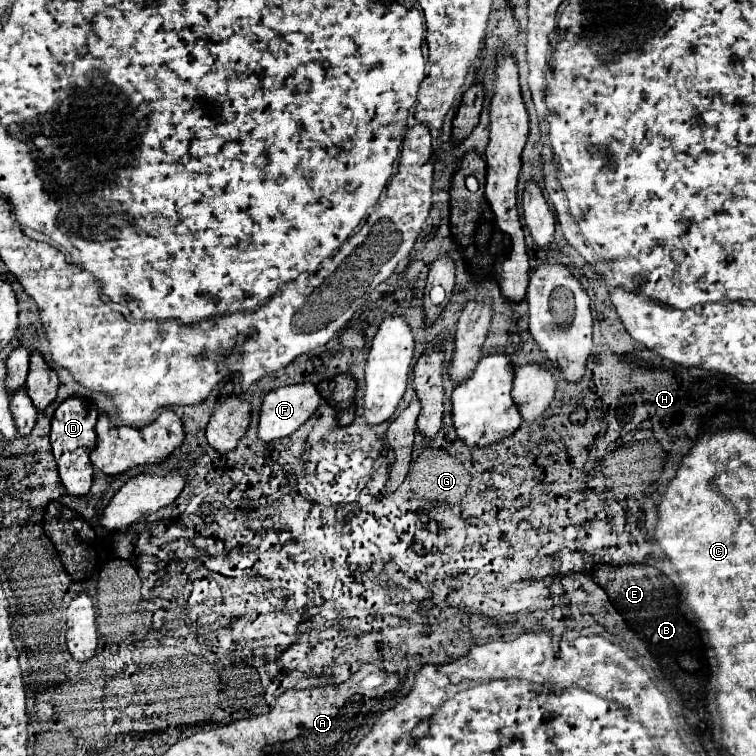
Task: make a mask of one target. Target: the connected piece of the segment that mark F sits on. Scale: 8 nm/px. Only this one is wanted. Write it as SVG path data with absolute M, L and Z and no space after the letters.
M311 382L271 390L263 398L259 416L259 438L271 442L293 434L317 410L321 394Z

